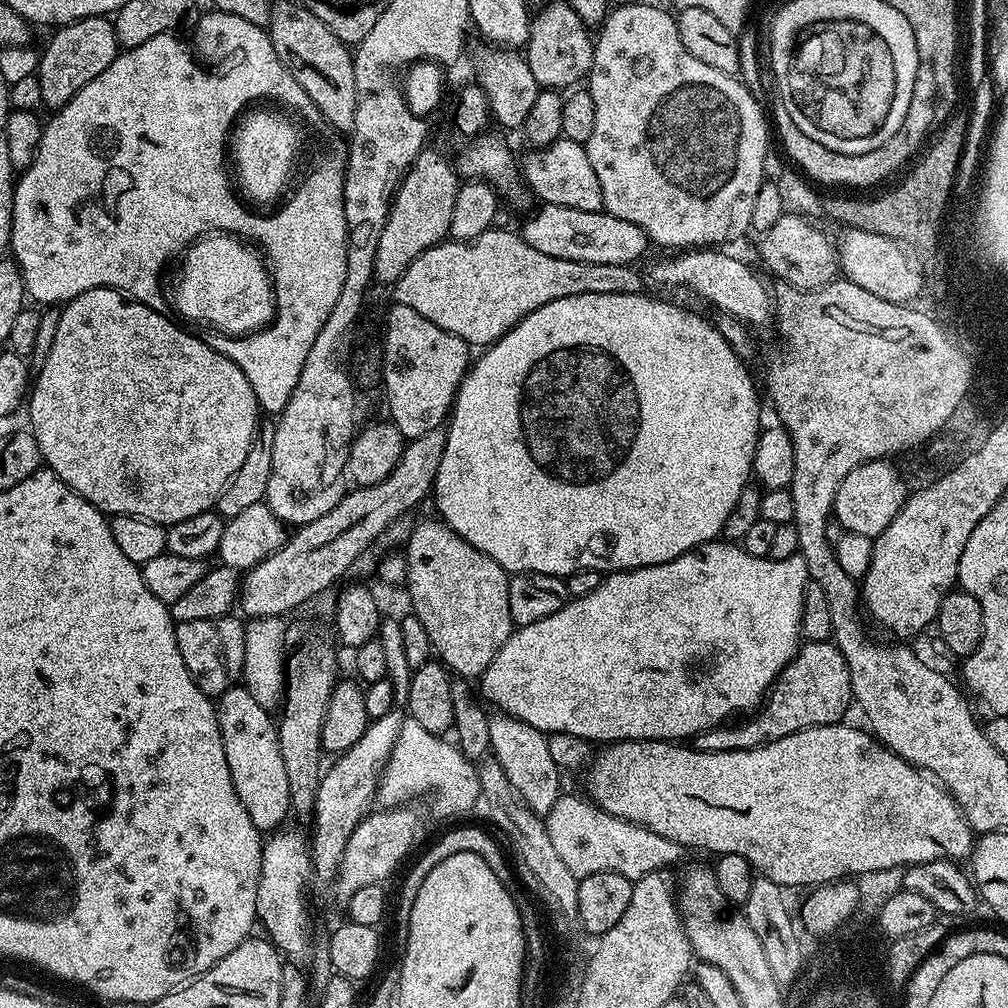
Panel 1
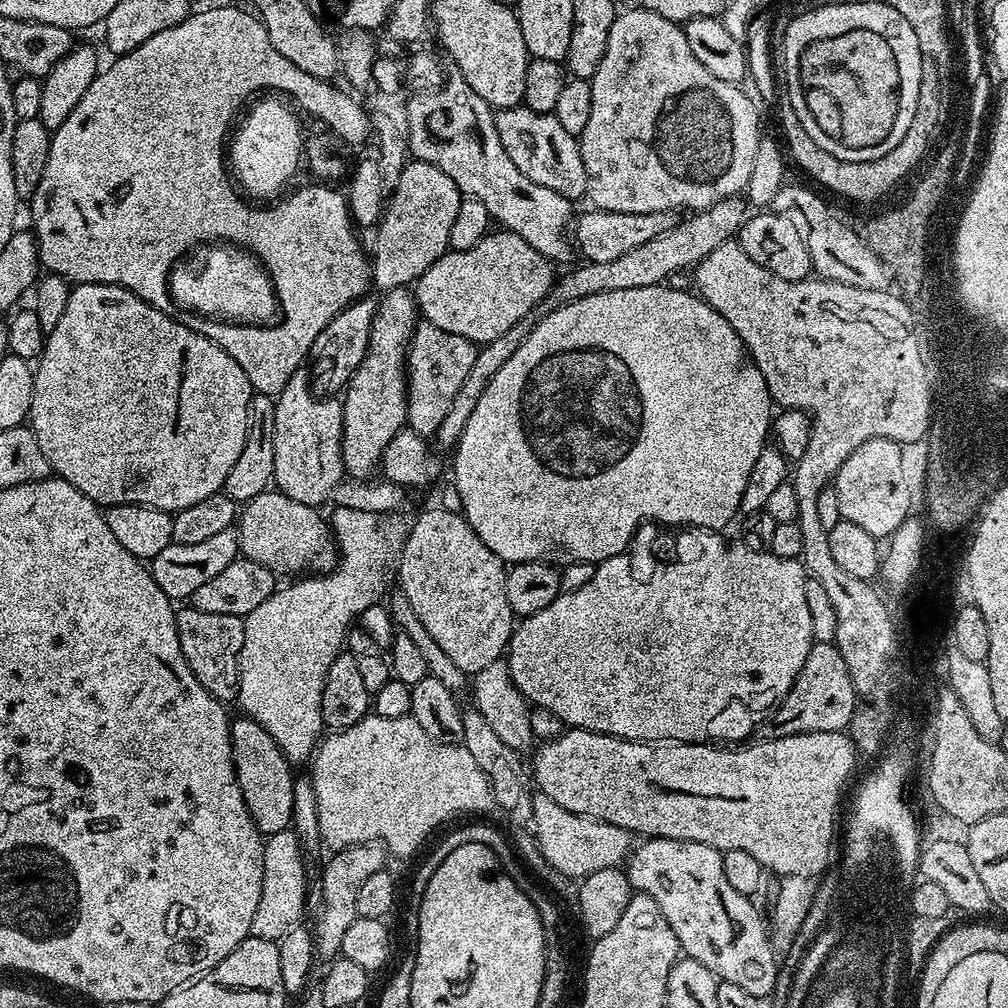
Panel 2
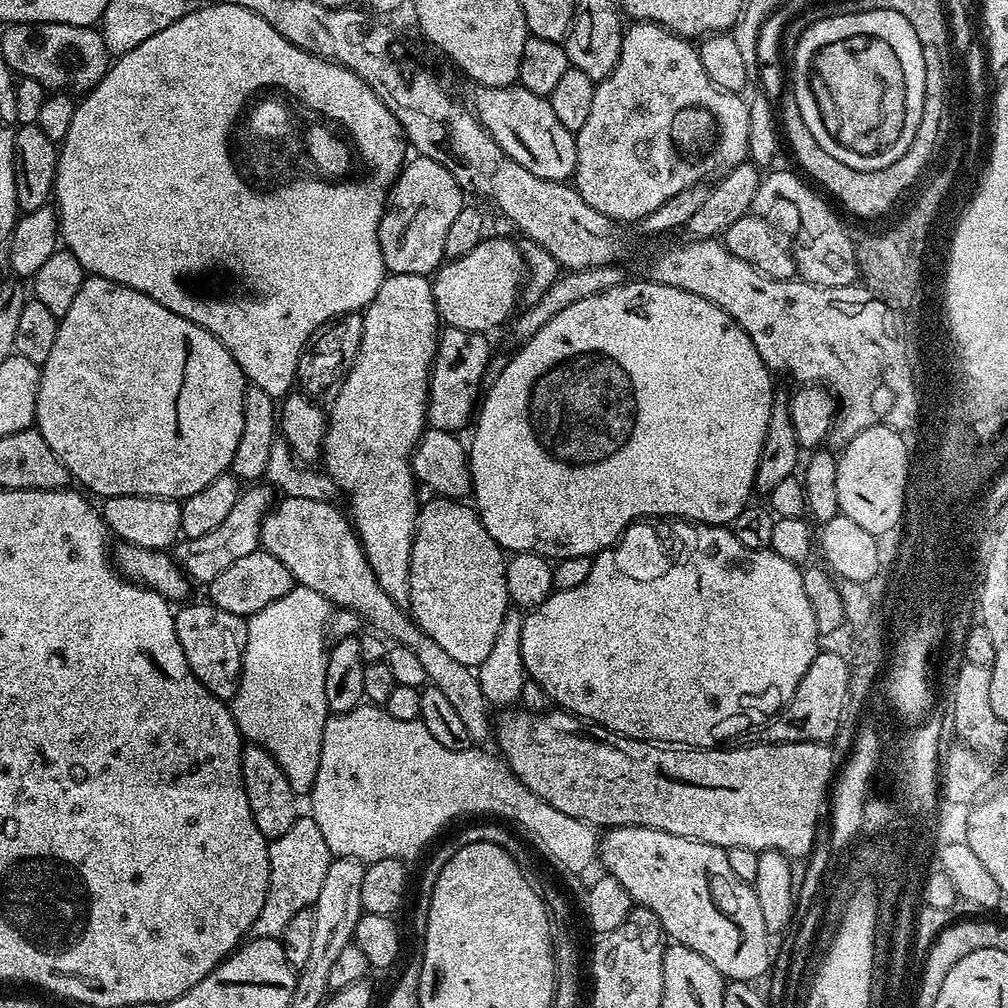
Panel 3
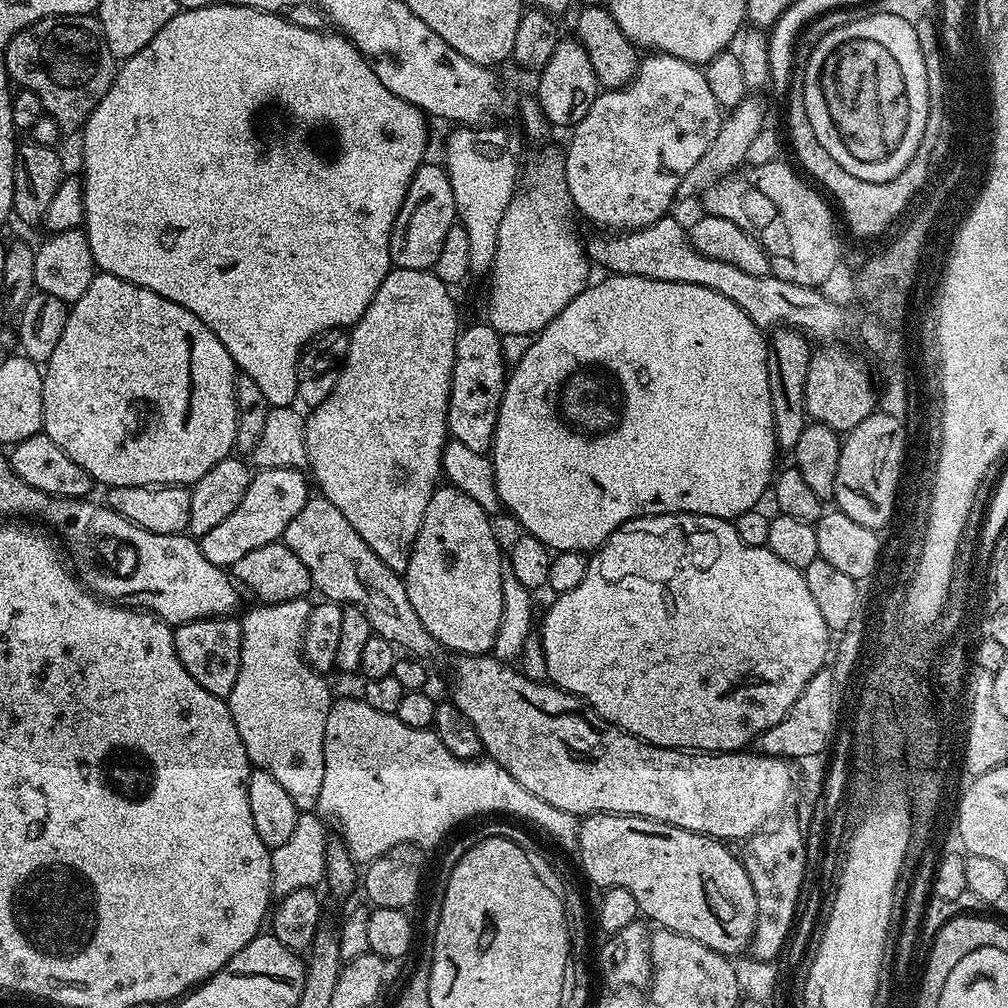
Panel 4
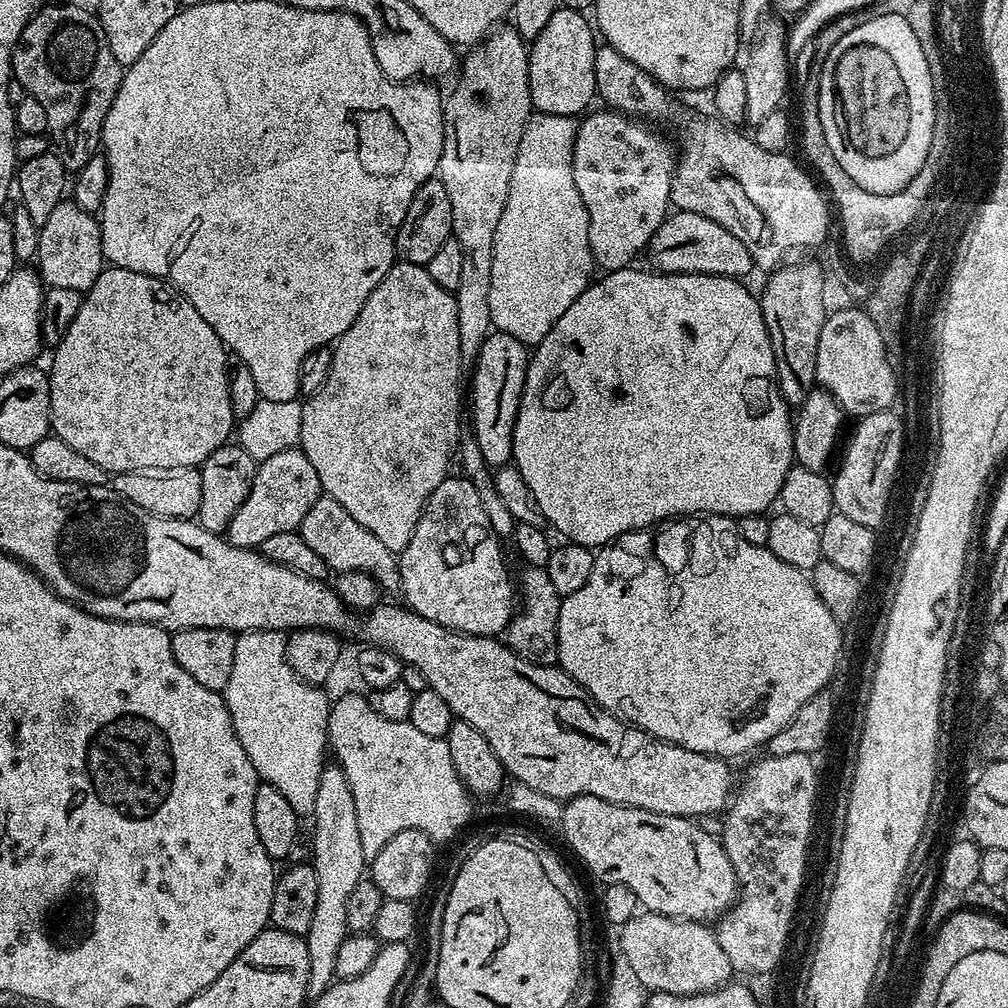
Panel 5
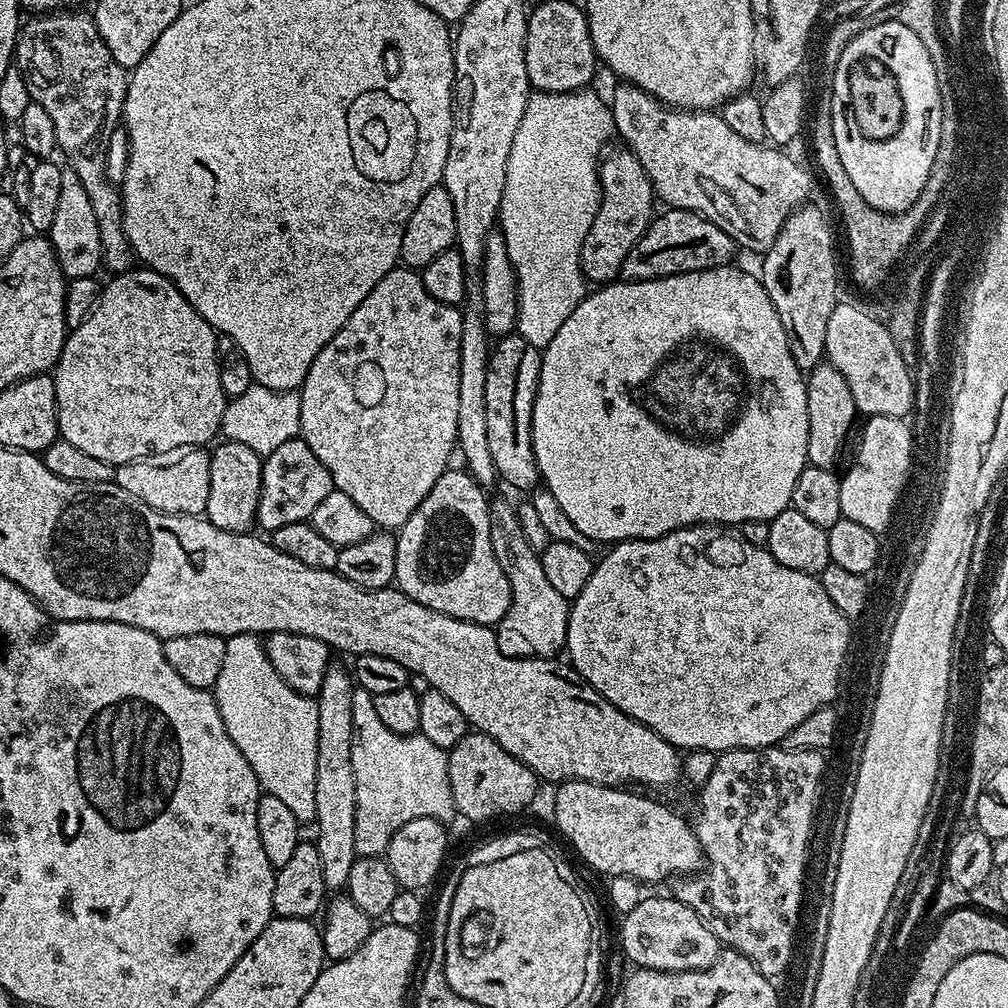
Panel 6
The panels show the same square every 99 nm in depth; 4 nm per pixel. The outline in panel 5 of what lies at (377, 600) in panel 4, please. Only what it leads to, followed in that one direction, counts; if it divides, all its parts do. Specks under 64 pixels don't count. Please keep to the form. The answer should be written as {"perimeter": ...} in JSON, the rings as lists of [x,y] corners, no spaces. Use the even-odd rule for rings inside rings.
{"perimeter":[[[321,495],[320,499],[314,502],[314,506],[306,510],[306,518],[302,518],[298,531],[300,536],[306,538],[306,542],[321,555],[333,573],[369,572],[380,583],[385,593],[400,592],[397,553],[386,550],[386,545],[380,539],[374,538],[374,534],[370,534],[370,530],[366,530],[362,522],[354,522],[354,518],[350,518],[350,514],[346,514],[346,510],[342,510],[342,506],[334,502],[334,498]]]}

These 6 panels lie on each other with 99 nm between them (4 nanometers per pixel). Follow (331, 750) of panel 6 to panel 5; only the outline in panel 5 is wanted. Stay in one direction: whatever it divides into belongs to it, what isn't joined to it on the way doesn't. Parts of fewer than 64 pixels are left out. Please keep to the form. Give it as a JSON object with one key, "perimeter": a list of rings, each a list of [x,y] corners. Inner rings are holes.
{"perimeter":[[[335,762],[325,763],[322,778],[318,778],[318,795],[314,801],[314,810],[310,817],[312,824],[312,857],[310,863],[314,874],[318,874],[318,903],[314,906],[314,918],[310,922],[307,934],[310,950],[310,978],[308,979],[309,997],[315,998],[323,994],[337,979],[336,963],[338,962],[338,946],[348,935],[348,919],[346,909],[354,886],[366,876],[366,857],[362,854],[362,837],[358,834],[358,814],[354,810],[354,794],[350,791],[350,782],[346,782],[346,774]]]}

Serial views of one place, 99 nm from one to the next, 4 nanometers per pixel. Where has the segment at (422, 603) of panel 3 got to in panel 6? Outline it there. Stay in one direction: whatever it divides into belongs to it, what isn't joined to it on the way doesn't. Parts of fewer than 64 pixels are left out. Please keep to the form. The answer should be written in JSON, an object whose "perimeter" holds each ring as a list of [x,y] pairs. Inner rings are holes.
{"perimeter":[[[467,471],[443,472],[396,536],[395,587],[450,618],[496,626],[511,604],[510,583],[490,546],[490,500]]]}

